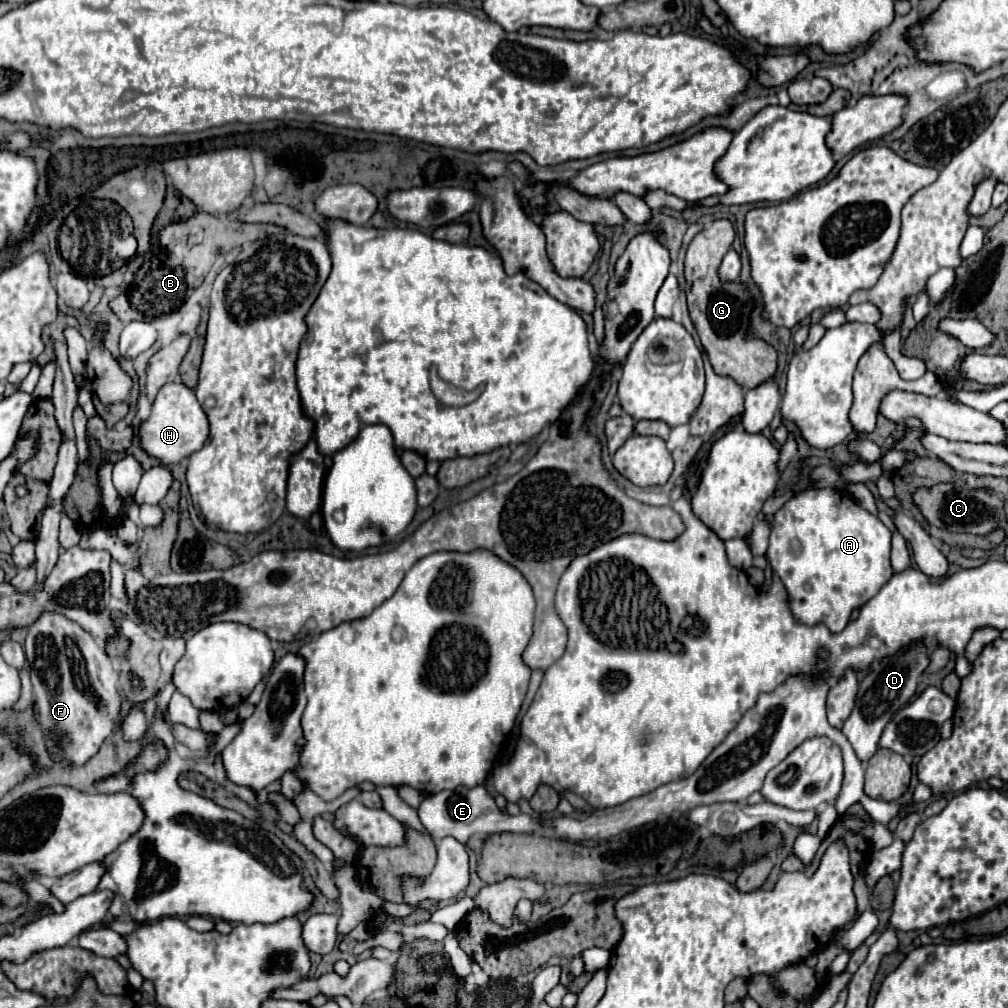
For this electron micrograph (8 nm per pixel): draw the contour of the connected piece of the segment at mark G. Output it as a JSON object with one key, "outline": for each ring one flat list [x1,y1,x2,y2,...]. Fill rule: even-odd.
{"outline":[[716,220,704,228,686,252,686,296,690,316,698,328,702,346,718,374,734,378,746,390,762,384,776,374,776,350,762,338,748,338,750,290,742,282,722,282,718,276,720,262,734,242,734,226,730,220],[748,302,748,316,746,316]]}

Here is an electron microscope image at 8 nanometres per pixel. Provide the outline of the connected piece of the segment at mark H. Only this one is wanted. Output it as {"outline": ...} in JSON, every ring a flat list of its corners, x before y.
{"outline":[[180,380,164,384,158,390,150,416,144,422,140,422,136,436,138,436,140,448,150,458,156,458,162,466,178,464,184,458,188,458,192,452,200,450,208,438,208,420,202,406,198,404,194,396,194,390,186,388]]}

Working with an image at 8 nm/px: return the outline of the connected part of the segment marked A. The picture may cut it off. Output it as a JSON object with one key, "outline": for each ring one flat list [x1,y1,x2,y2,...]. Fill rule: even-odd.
{"outline":[[832,488,808,490,788,500,774,516,768,560,772,570,788,588,790,608,798,622,810,626,826,624,830,632,842,632,850,620,852,610,866,604,878,592,880,584,888,580,888,576,880,578,880,556,890,556,890,542,892,532,880,522,880,518,856,504,846,492]]}

